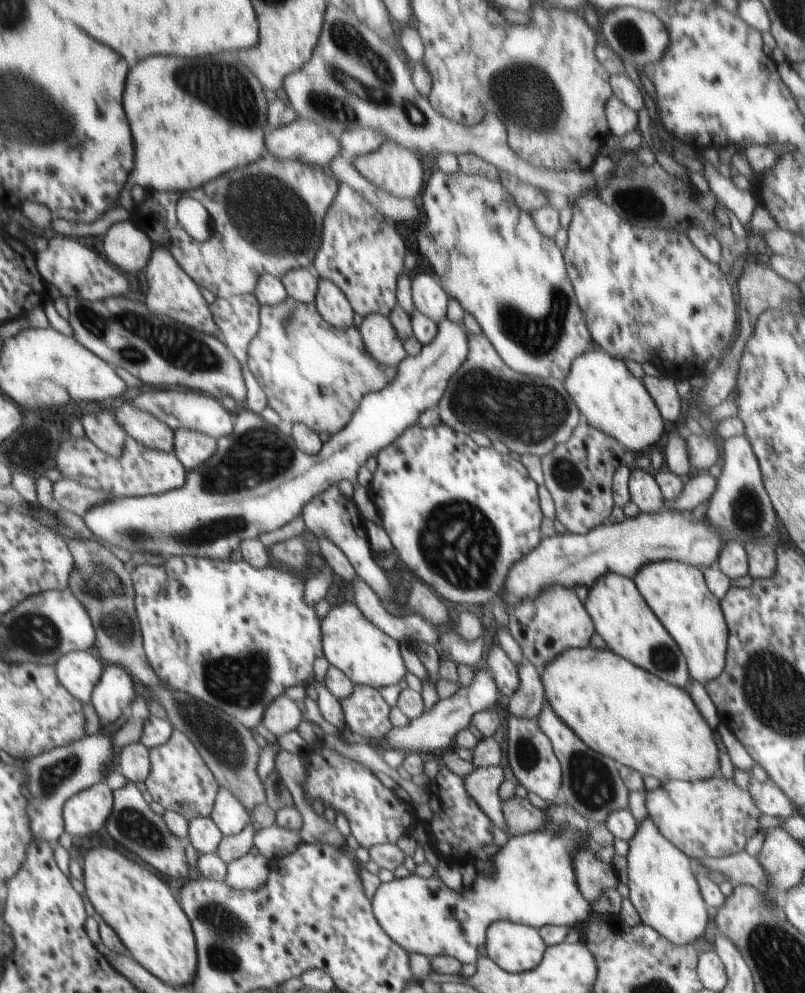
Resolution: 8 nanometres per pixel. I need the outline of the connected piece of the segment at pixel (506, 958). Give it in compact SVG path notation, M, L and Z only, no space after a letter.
M496 921L489 926L485 947L488 958L510 973L536 969L548 948L539 930L508 921Z

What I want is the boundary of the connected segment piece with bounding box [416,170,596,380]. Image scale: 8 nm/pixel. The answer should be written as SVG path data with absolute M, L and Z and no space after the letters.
M436 170L430 176L430 186L426 186L426 190L424 190L422 208L424 208L424 214L428 216L428 228L426 228L426 222L422 222L422 226L418 226L418 230L416 230L416 240L418 240L420 254L424 258L428 256L428 262L432 266L432 272L441 281L446 294L450 299L457 300L464 312L468 312L468 314L474 316L476 322L480 325L482 334L490 341L490 344L492 344L494 350L496 350L498 356L500 356L506 366L510 366L518 374L564 380L568 376L572 361L576 356L586 353L586 350L596 348L596 346L592 346L592 340L590 340L591 334L586 328L582 311L577 303L576 296L574 296L574 288L572 288L570 277L568 276L568 272L566 272L566 264L564 264L562 252L556 246L554 237L550 238L537 229L533 216L528 214L528 211L520 210L516 206L514 198L510 196L510 192L500 182L496 182L493 179L488 180L486 176L479 174L464 174L460 170L456 174L446 174L445 172Z

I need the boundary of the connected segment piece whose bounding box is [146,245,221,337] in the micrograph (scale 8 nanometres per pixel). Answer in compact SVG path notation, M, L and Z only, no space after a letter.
M164 245L155 248L150 264L147 266L146 275L149 284L148 292L150 292L148 306L150 310L154 310L154 314L172 317L175 321L180 321L202 332L221 336L211 304L208 304L206 296L202 294L201 286L189 272L186 272L170 248Z

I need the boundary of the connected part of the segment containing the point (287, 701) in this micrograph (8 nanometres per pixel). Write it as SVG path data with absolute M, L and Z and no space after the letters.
M284 693L269 706L263 722L276 736L284 736L300 728L305 720L305 712L290 696Z

